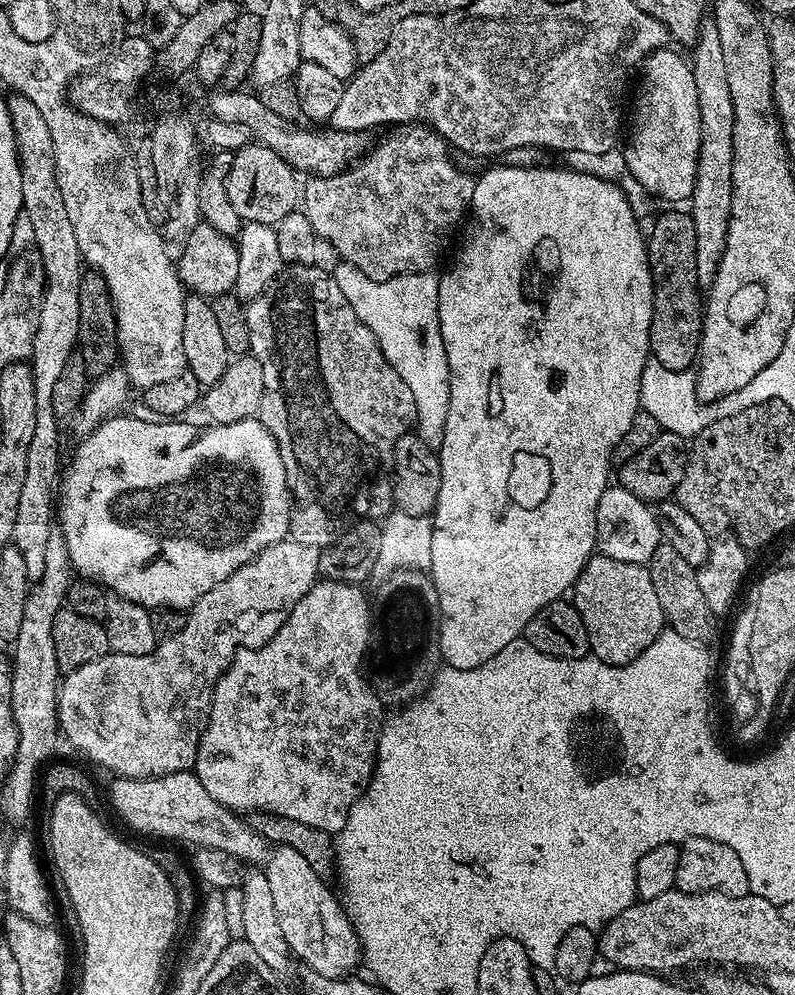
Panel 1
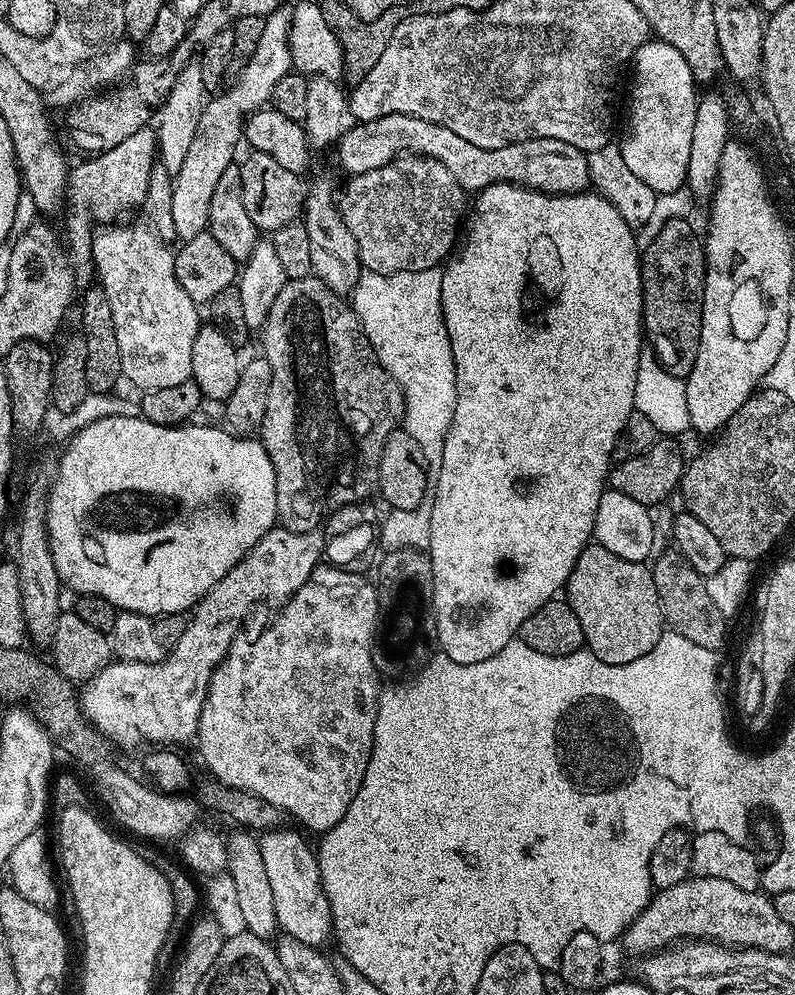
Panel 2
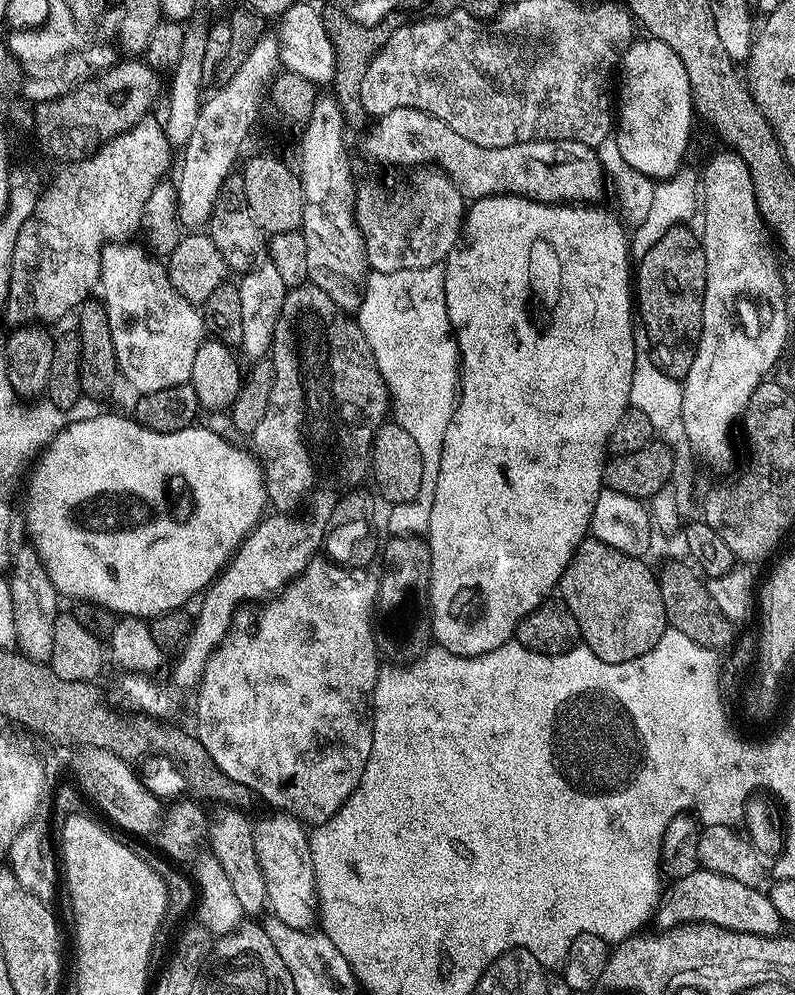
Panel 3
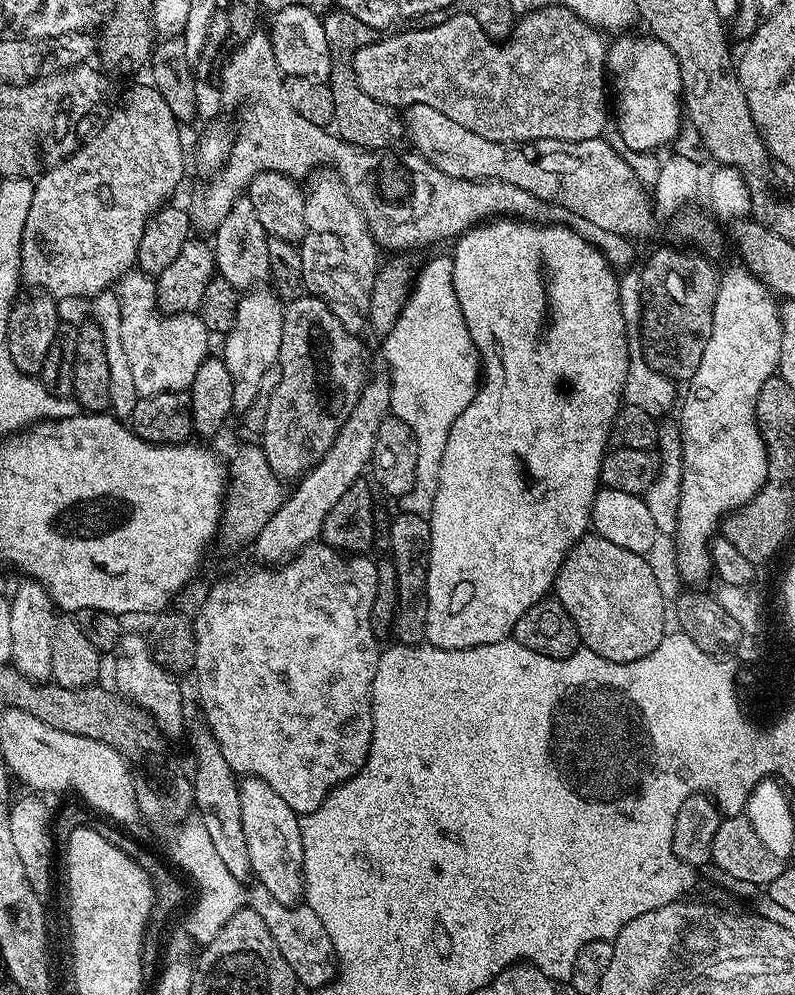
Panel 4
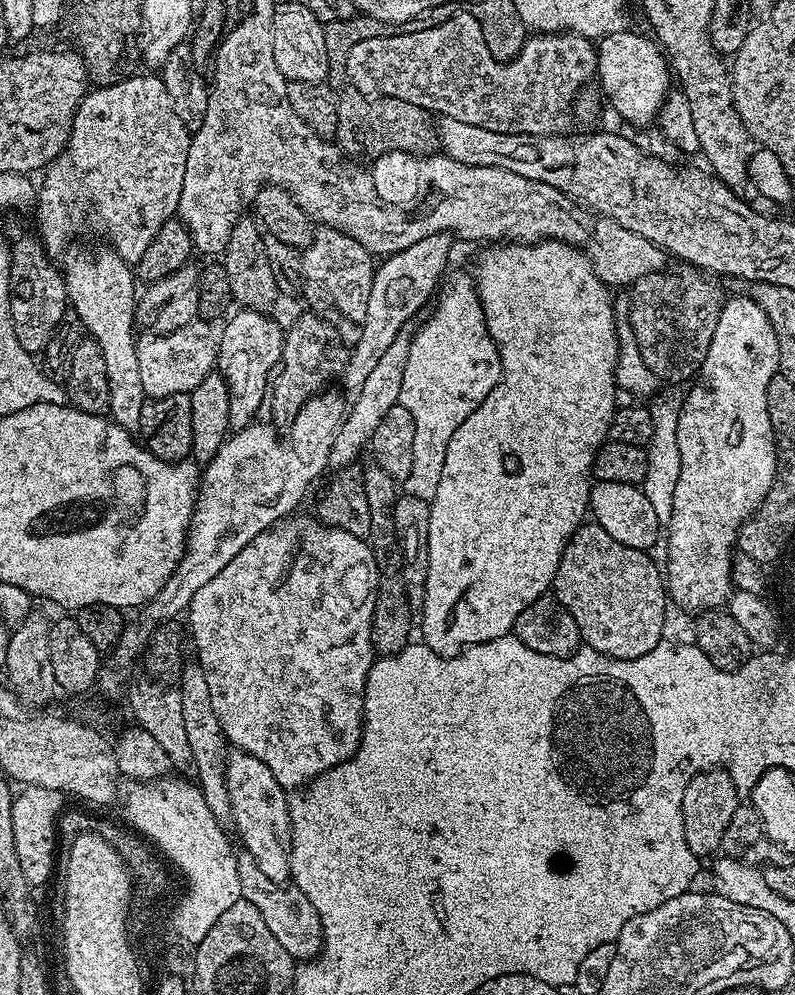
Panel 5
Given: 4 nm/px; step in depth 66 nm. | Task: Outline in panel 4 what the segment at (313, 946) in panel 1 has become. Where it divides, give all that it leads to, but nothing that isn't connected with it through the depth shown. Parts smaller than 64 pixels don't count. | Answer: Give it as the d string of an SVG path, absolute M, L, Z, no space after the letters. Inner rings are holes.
M246 776L239 781L240 805L242 806L242 831L246 833L246 850L250 850L250 866L255 879L279 904L295 905L304 891L302 870L301 817L262 778Z

